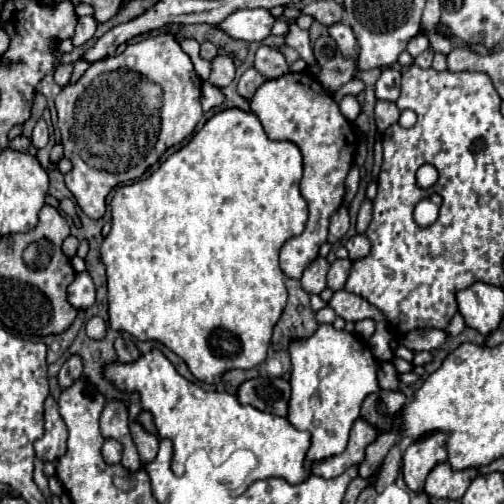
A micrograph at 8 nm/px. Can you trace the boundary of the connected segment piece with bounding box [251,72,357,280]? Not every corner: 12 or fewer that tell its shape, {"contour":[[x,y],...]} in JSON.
{"contour":[[307,72],[261,84],[251,112],[303,154],[303,234],[281,248],[299,280],[343,204],[357,134]]}

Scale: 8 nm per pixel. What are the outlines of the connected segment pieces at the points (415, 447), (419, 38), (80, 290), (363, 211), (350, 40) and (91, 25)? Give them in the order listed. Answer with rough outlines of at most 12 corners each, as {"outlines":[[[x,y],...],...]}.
{"outlines":[[[445,432],[407,446],[403,480],[423,492],[425,478],[447,460]],[[421,32],[409,40],[407,52],[415,58],[431,46]],[[89,272],[75,276],[67,288],[69,304],[85,310],[95,302]],[[363,200],[357,214],[357,232],[363,234],[371,222],[371,200]],[[339,22],[329,28],[329,36],[337,42],[341,54],[355,54],[353,30]],[[93,16],[77,20],[73,46],[81,46],[93,38],[97,22]]]}

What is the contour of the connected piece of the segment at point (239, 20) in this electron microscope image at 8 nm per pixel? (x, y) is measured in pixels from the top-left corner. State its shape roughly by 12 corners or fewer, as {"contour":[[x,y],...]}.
{"contour":[[237,10],[221,30],[245,42],[261,42],[275,20],[269,10]]}

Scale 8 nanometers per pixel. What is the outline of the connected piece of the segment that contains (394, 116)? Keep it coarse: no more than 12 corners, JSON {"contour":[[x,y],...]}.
{"contour":[[377,100],[375,122],[383,132],[399,120],[395,102]]}

